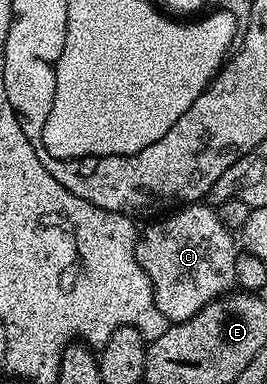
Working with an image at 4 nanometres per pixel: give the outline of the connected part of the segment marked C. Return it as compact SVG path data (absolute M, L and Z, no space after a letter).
M190 203L174 212L178 213L164 218L163 221L152 222L143 233L141 230L134 242L136 259L154 288L154 302L171 323L192 319L192 315L196 315L196 311L203 309L207 303L231 292L235 284L236 256L235 234L226 229L224 223L220 223L217 212L209 204Z

